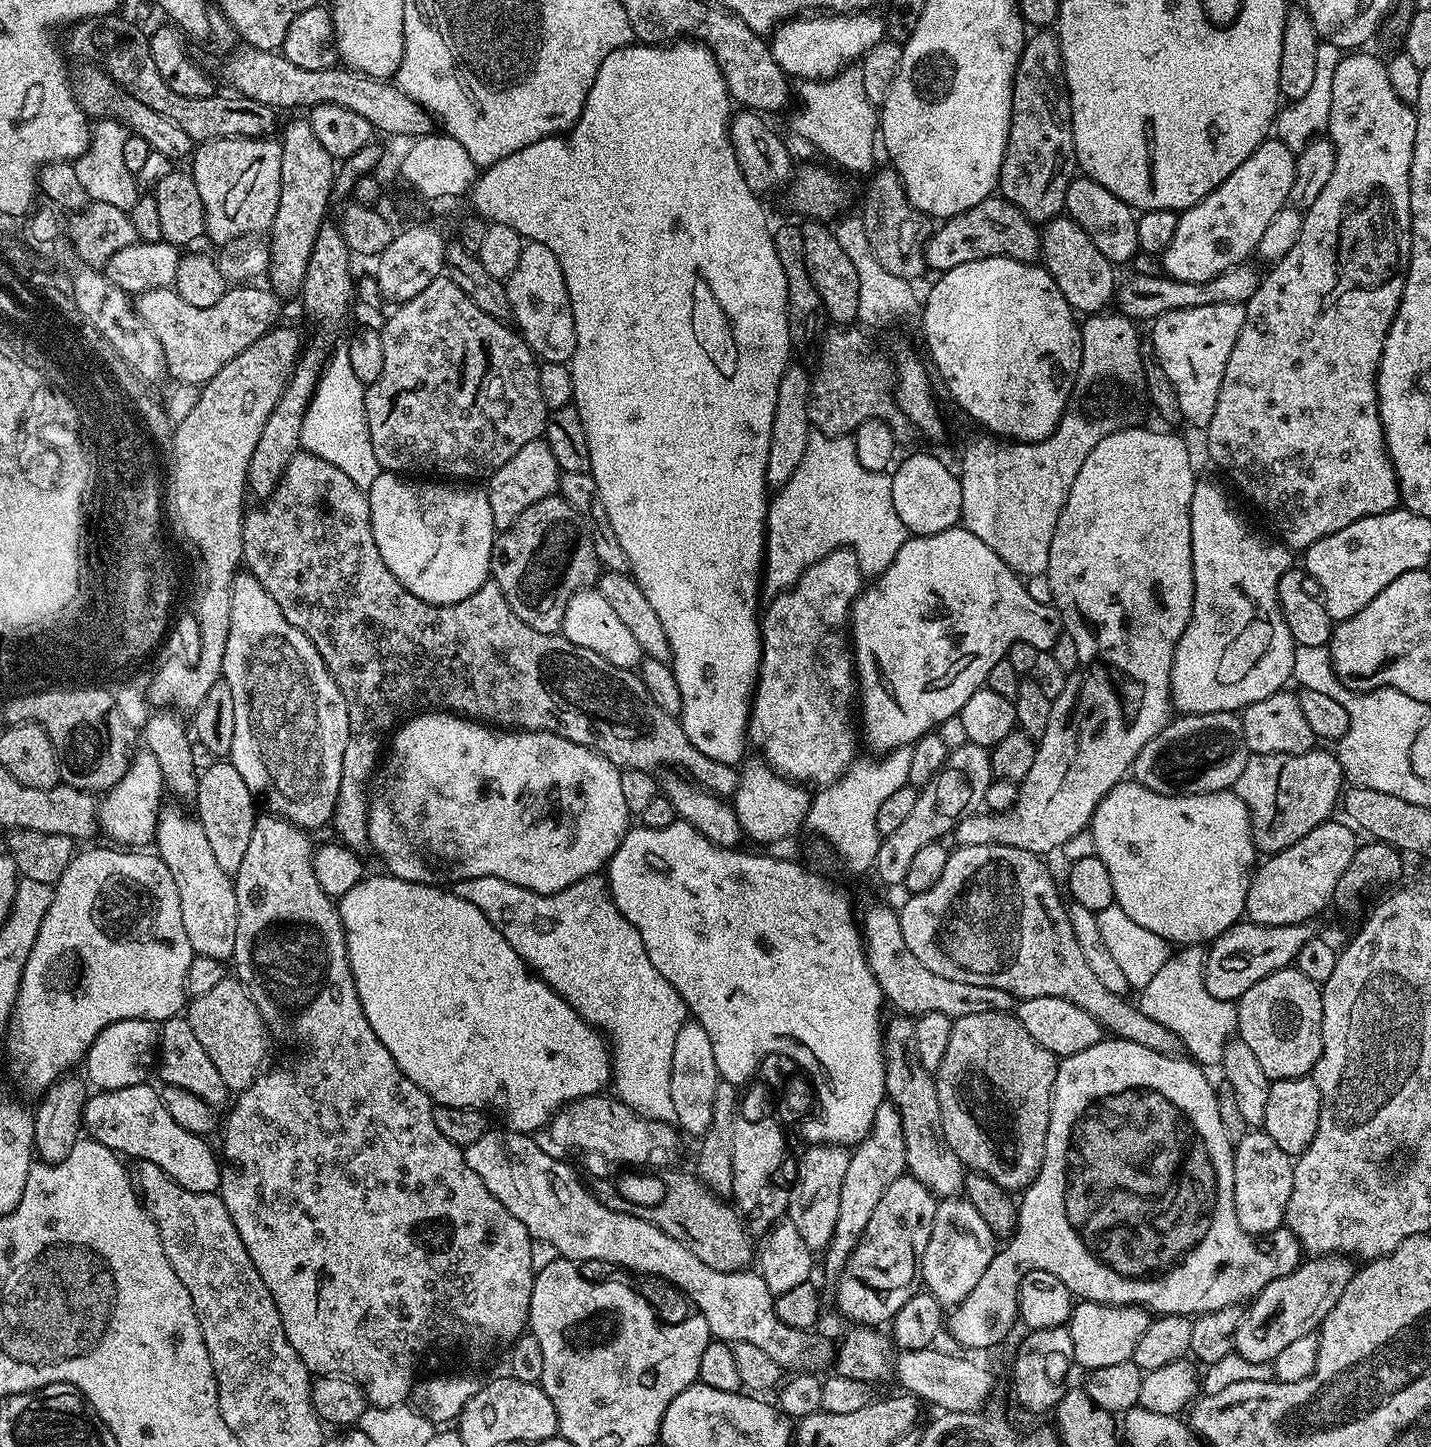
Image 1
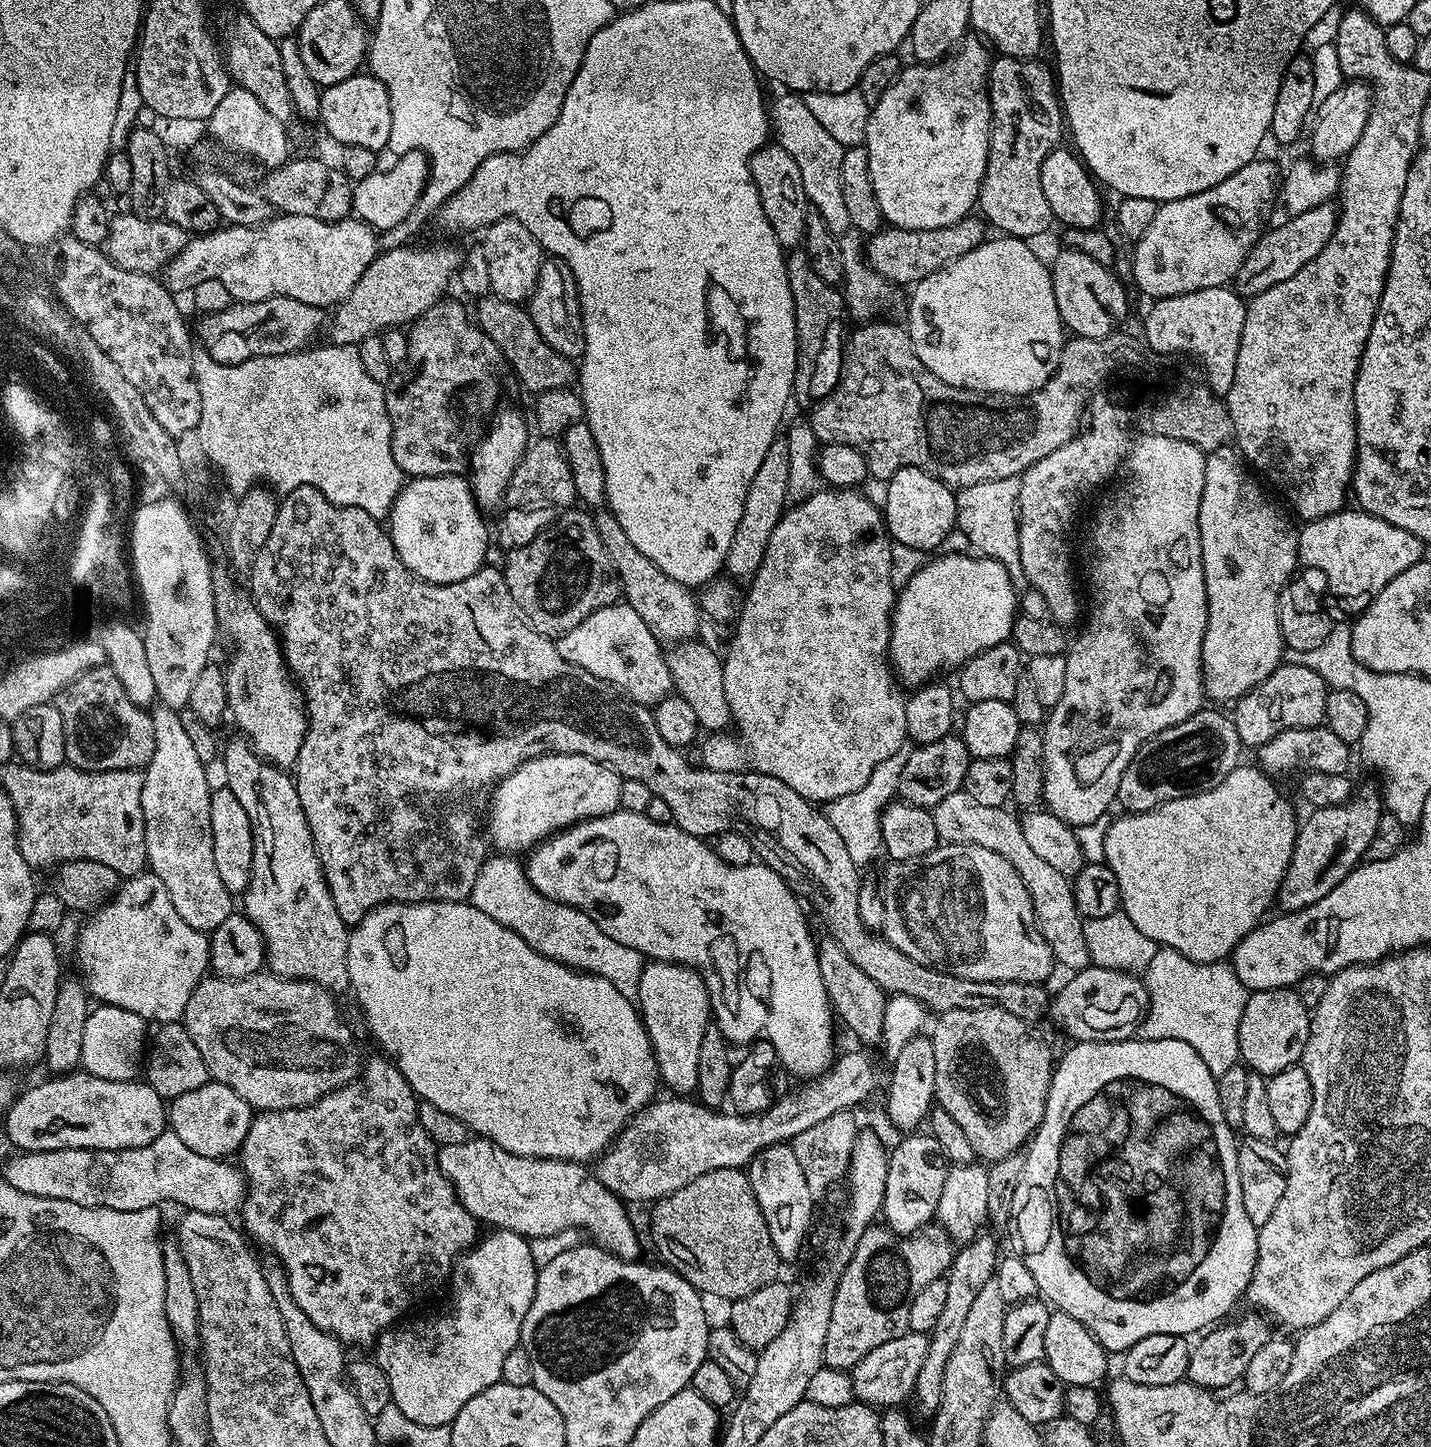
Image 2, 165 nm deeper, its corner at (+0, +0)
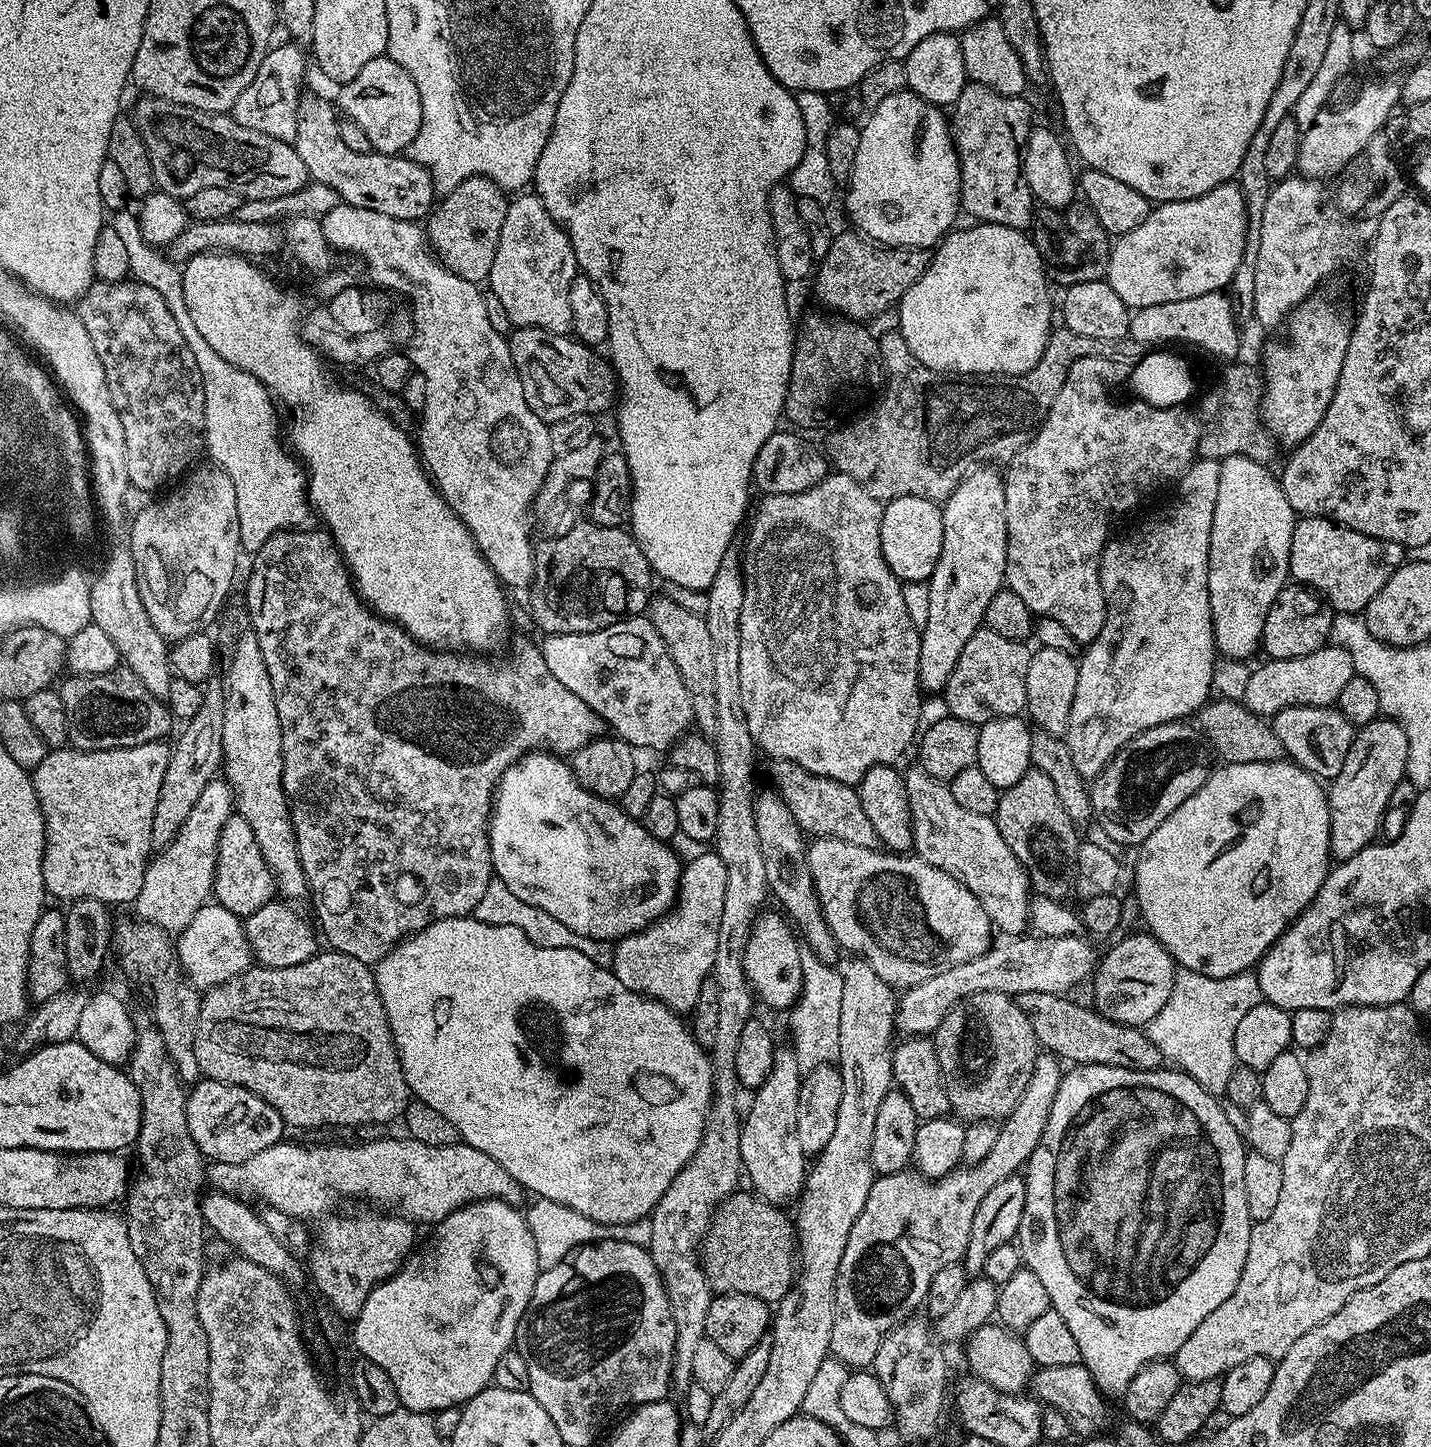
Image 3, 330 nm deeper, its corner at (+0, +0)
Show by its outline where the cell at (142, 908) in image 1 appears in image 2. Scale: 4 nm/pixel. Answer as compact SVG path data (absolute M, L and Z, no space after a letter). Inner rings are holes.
M150 870L127 877L112 899L101 904L85 920L88 921L76 936L76 964L89 997L101 1005L133 1011L147 1022L179 1021L186 1010L186 1002L190 1002L190 994L209 971L208 936L194 930L194 926L174 910L174 902L170 902L162 878Z

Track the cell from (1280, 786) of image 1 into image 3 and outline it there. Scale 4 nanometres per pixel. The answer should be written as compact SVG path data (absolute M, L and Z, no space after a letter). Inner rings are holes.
M1294 706L1271 717L1270 723L1278 742L1282 742L1287 759L1299 764L1321 781L1330 782L1342 770L1346 754L1350 754L1354 729L1339 708L1329 706Z

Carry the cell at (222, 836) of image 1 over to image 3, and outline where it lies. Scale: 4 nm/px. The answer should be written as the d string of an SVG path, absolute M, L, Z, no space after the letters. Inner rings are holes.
M233 814L226 826L222 826L218 838L216 873L212 883L215 903L230 910L230 914L243 918L254 914L254 910L261 906L266 906L266 902L270 902L276 895L276 877L273 876L270 866L266 866L266 858L262 858L258 838L254 838L250 822L246 822L246 818L239 814Z

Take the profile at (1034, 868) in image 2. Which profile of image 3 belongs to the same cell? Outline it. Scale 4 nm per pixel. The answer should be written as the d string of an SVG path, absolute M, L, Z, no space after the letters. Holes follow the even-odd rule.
M913 766L904 774L910 798L913 849L921 860L954 873L975 894L989 923L1010 938L1023 935L1028 928L1028 905L1032 887L1028 872L1010 850L993 817L963 809L955 801L948 784Z

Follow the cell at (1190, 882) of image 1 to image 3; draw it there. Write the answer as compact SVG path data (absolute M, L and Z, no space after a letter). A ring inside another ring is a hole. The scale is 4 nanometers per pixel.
M1287 759L1266 762L1246 762L1245 764L1224 764L1209 772L1208 780L1150 838L1139 845L1136 856L1136 889L1134 895L1141 910L1143 927L1156 939L1176 961L1183 971L1197 972L1206 978L1230 978L1239 972L1255 969L1260 960L1270 950L1270 946L1291 926L1312 904L1312 899L1324 885L1330 871L1332 851L1332 819L1328 809L1328 794L1325 785L1299 764Z

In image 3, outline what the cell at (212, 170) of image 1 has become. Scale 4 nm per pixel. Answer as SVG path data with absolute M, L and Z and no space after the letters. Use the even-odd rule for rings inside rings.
M291 42L278 44L269 47L262 66L258 66L258 74L254 74L254 82L250 82L246 90L242 90L242 95L238 102L234 102L230 115L242 126L258 130L258 134L266 134L270 138L278 138L282 142L292 144L298 130L298 106L302 95L300 87L304 84L305 49Z

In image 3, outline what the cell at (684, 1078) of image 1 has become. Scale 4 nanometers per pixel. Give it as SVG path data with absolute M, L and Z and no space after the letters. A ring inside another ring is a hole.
M708 850L683 865L674 910L640 932L615 941L610 970L622 986L662 1002L677 1014L691 1013L702 982L709 979L714 954L718 954L718 930L725 903L726 866L715 850Z

